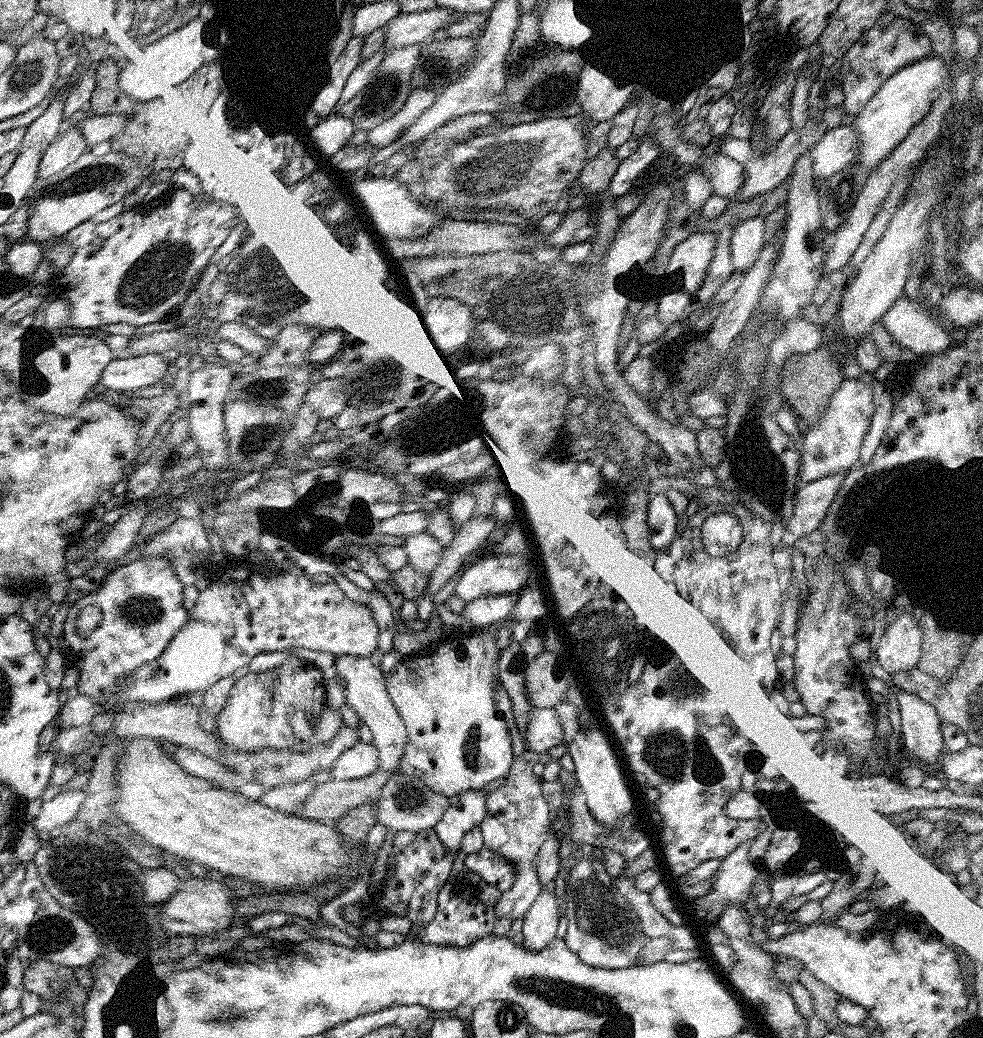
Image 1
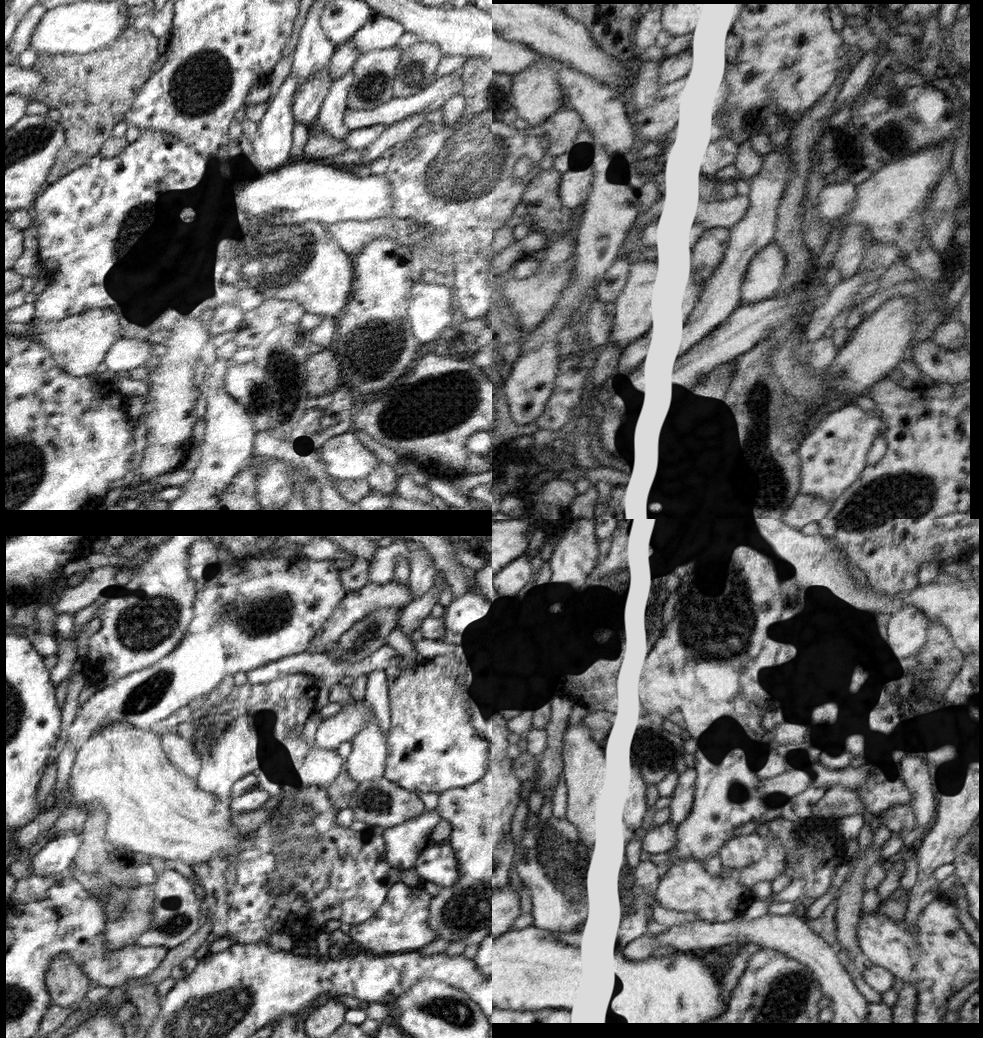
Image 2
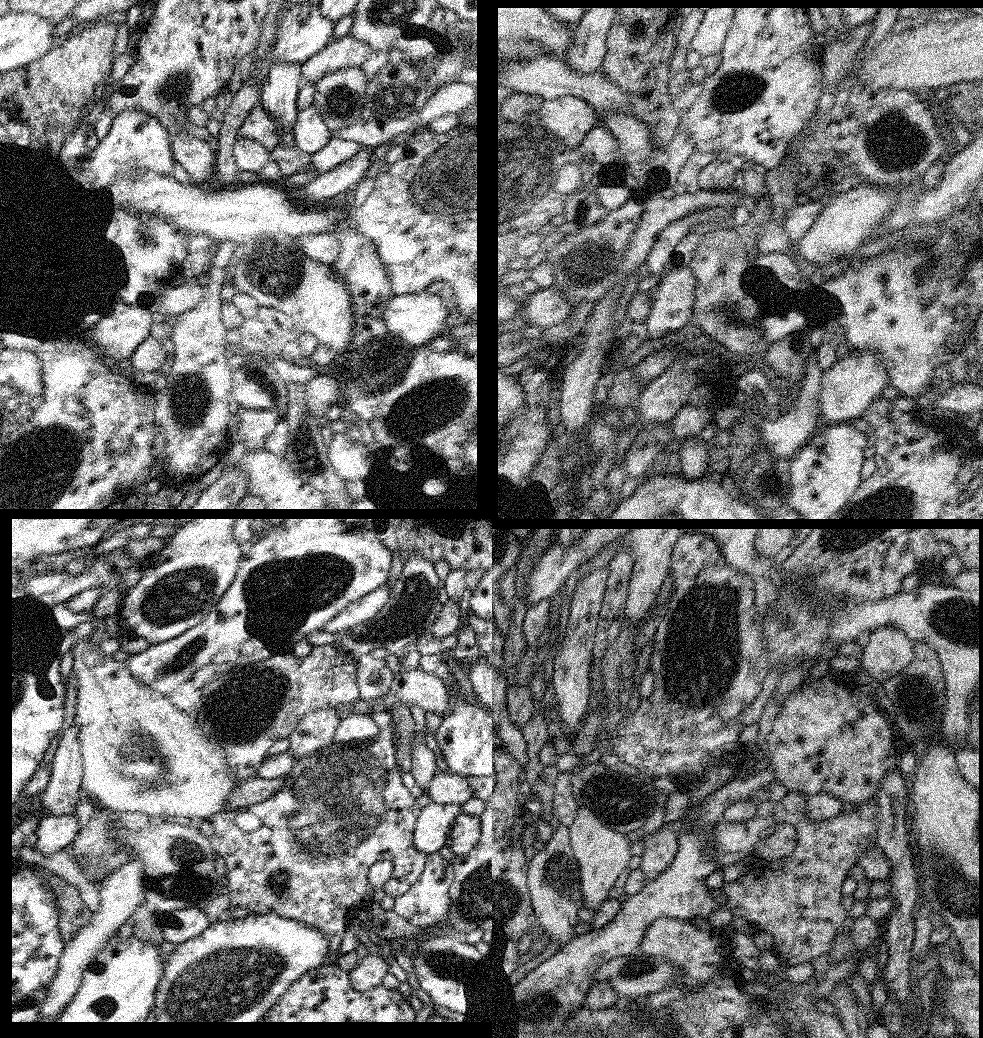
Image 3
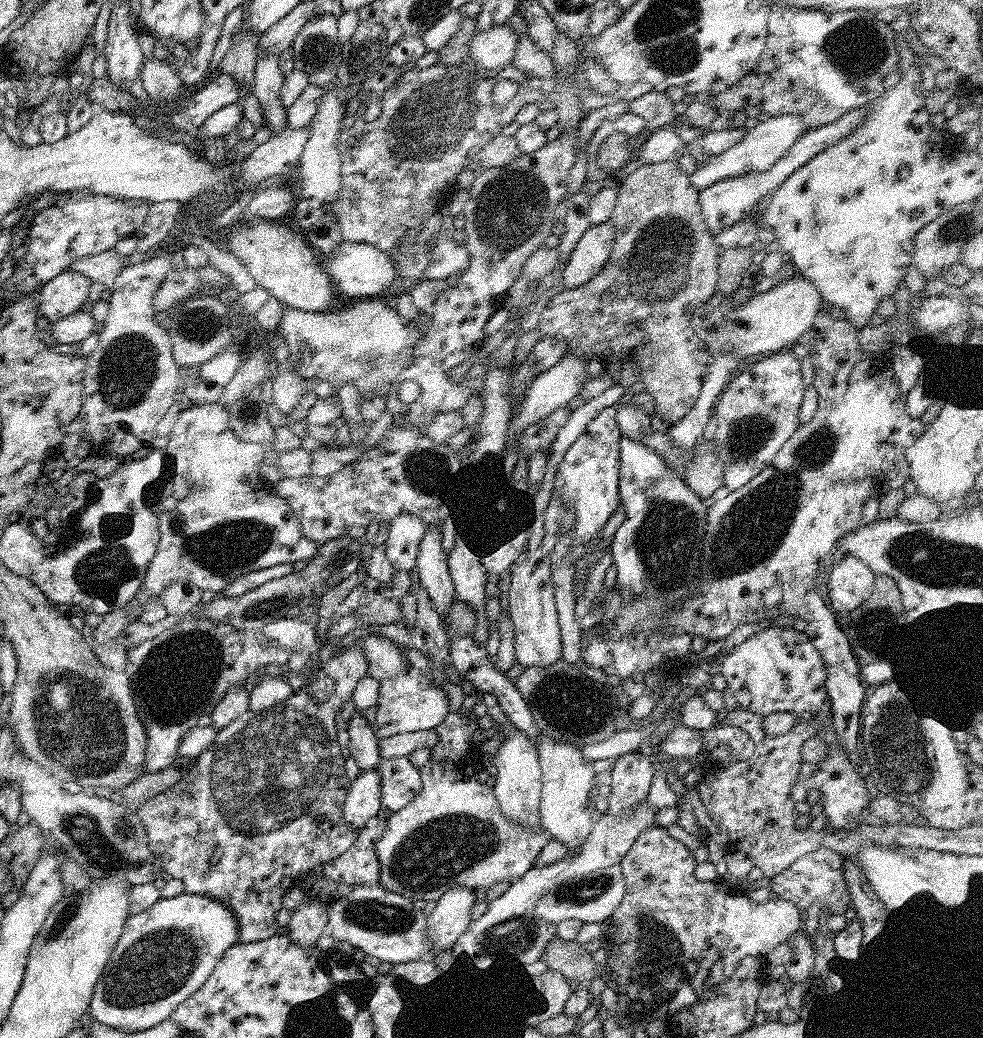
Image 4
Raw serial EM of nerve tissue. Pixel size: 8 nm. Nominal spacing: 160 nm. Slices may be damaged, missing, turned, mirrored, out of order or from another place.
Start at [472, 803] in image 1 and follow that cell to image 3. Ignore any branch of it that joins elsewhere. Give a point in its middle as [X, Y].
[433, 825]

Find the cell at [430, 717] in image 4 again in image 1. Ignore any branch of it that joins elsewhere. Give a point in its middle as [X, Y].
[456, 735]

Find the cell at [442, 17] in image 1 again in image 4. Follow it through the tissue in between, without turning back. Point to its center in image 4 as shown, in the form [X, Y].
[278, 39]

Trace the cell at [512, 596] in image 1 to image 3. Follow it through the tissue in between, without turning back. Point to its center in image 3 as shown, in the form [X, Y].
[491, 599]

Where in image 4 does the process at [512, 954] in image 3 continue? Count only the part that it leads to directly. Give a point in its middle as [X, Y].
[451, 919]

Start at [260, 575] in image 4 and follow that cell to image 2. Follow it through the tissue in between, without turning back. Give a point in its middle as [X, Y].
[358, 604]

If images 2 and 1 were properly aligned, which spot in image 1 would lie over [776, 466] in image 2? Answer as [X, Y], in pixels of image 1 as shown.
[771, 454]

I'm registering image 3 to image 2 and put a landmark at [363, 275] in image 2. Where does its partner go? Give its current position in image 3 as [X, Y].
[359, 288]

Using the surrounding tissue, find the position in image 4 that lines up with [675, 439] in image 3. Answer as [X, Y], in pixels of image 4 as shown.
[601, 386]

